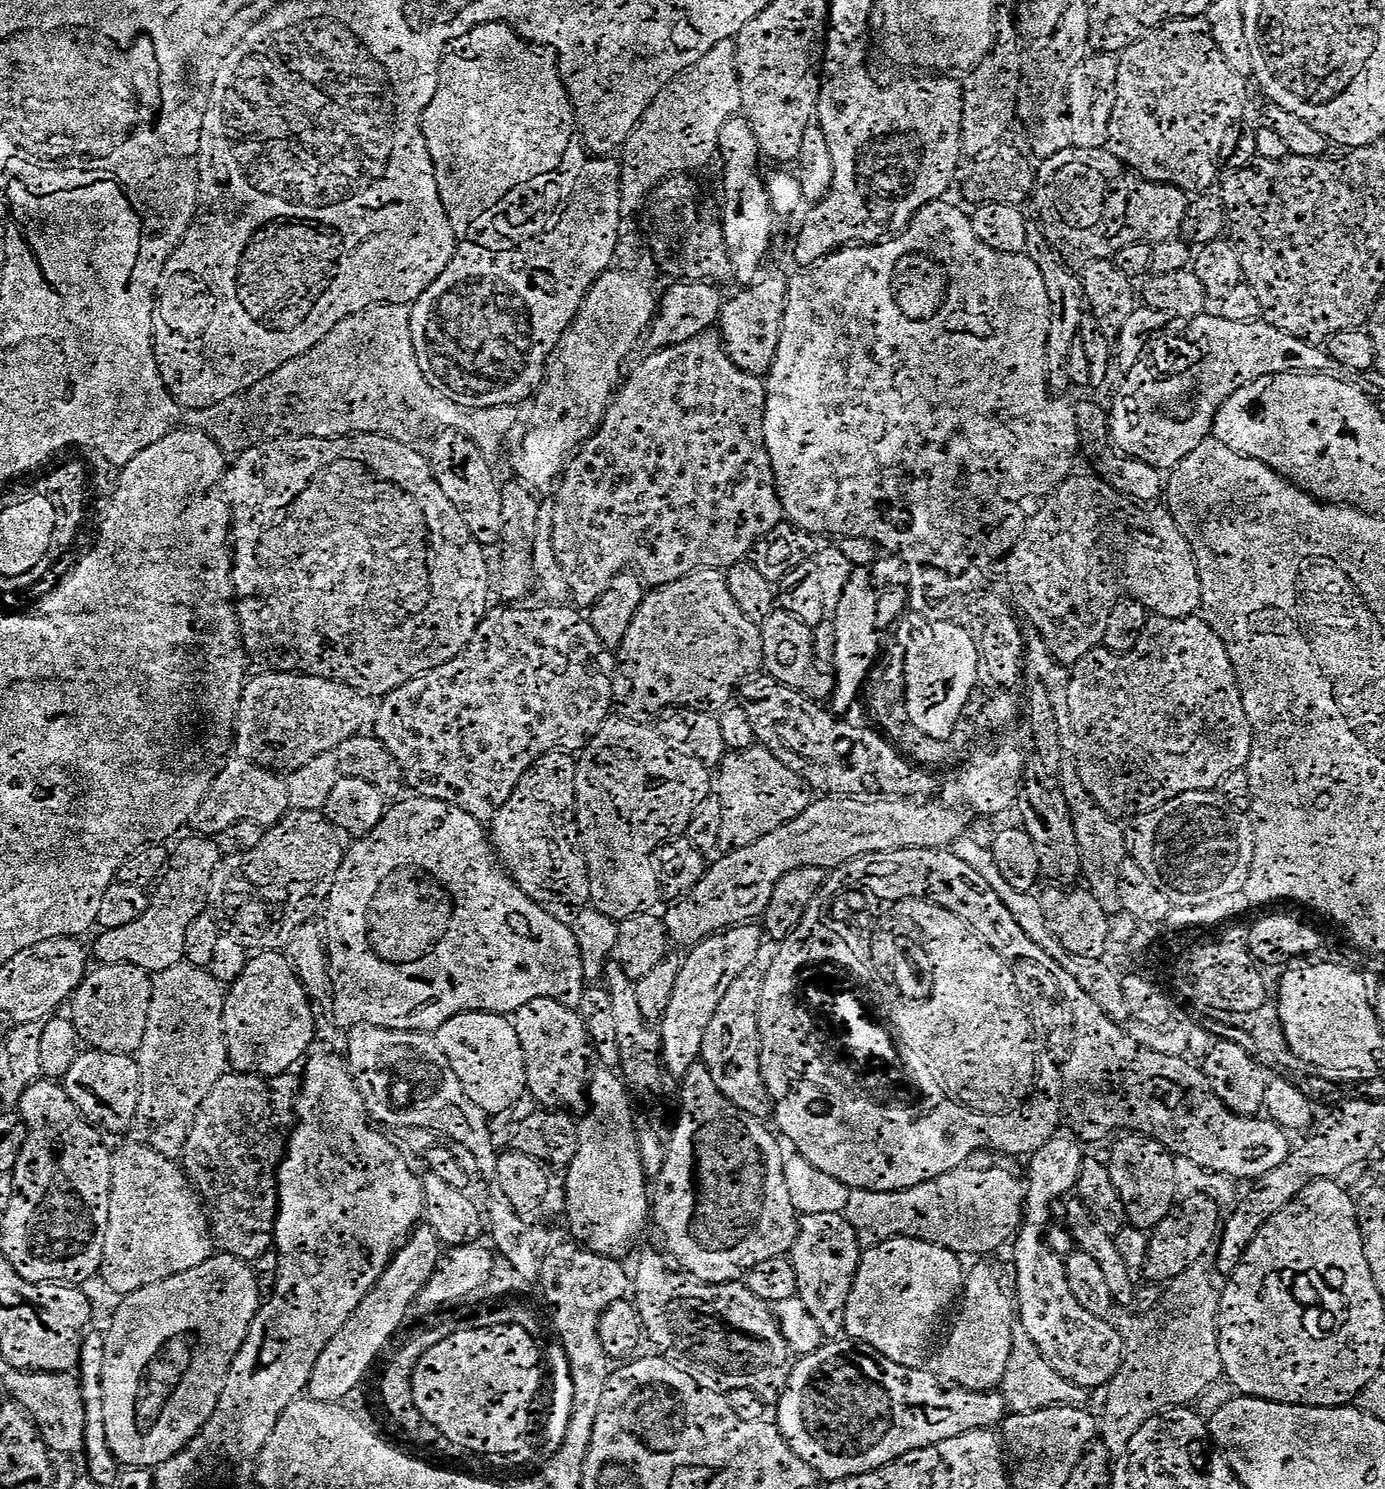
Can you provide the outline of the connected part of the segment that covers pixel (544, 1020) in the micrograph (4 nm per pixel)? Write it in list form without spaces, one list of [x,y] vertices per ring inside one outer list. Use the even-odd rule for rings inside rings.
[[[534,998],[534,1002],[526,1002],[514,1013],[514,1023],[526,1062],[527,1091],[537,1105],[556,1110],[568,1106],[564,1104],[581,1103],[590,1079],[590,1045],[579,1011],[554,998]]]

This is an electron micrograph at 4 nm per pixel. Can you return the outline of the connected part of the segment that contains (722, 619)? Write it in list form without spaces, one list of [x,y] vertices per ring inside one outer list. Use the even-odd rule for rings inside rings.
[[[699,568],[661,588],[652,588],[645,595],[614,656],[612,699],[624,718],[652,718],[663,708],[692,708],[696,712],[716,714],[731,705],[740,685],[763,667],[760,625],[750,622],[738,610],[721,569]]]

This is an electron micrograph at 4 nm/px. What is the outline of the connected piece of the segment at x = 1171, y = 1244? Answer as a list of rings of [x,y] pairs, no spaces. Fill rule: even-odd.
[[[1188,1196],[1173,1207],[1172,1213],[1157,1228],[1151,1229],[1148,1241],[1148,1261],[1143,1275],[1153,1284],[1167,1285],[1193,1264],[1201,1263],[1204,1255],[1213,1251],[1222,1228],[1222,1212],[1208,1196]]]

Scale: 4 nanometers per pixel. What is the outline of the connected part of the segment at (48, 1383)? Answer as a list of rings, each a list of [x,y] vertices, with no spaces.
[[[8,1370],[4,1388],[35,1425],[40,1439],[53,1453],[79,1453],[84,1446],[85,1414],[80,1381],[72,1372],[25,1372]]]

